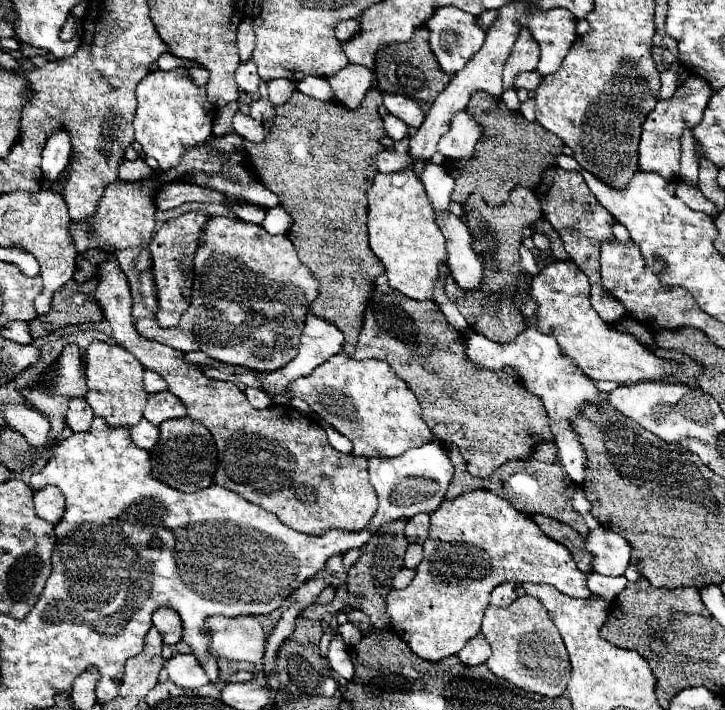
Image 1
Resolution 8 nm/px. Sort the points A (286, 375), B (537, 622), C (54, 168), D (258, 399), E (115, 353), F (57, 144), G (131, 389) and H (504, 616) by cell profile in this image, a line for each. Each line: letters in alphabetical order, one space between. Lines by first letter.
A
B H
C F
D
E G

